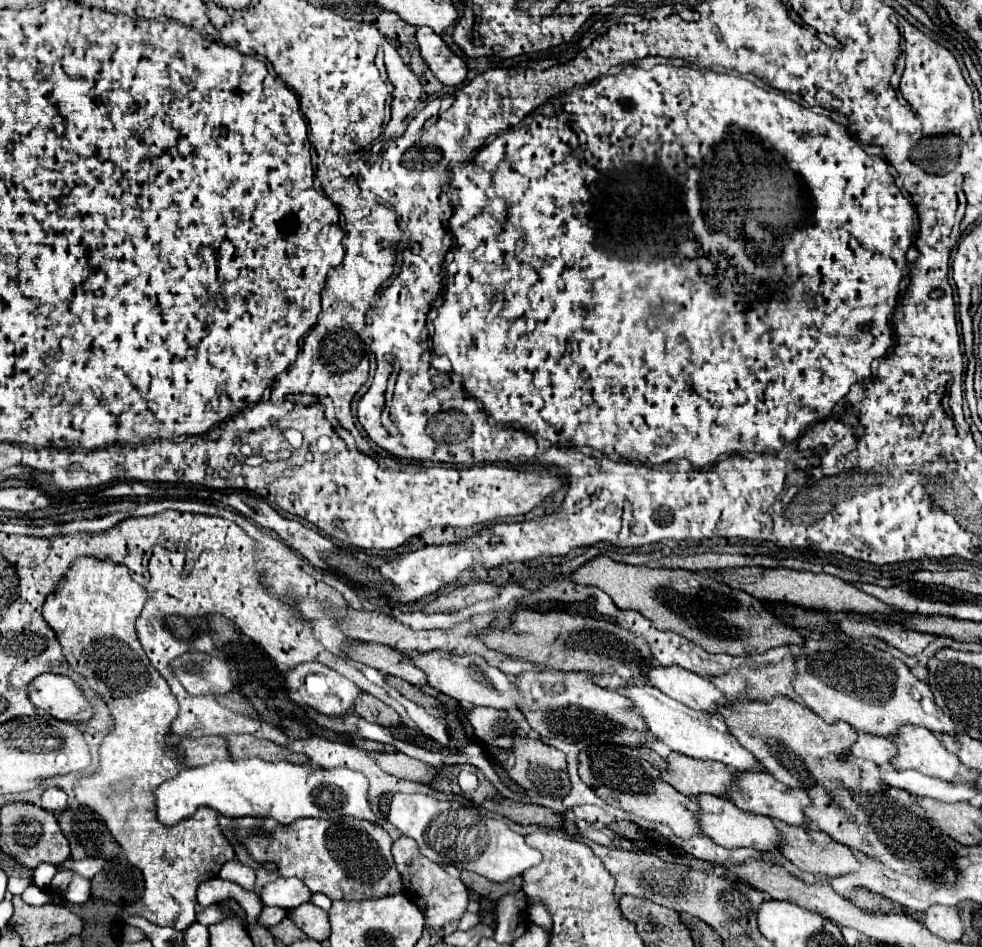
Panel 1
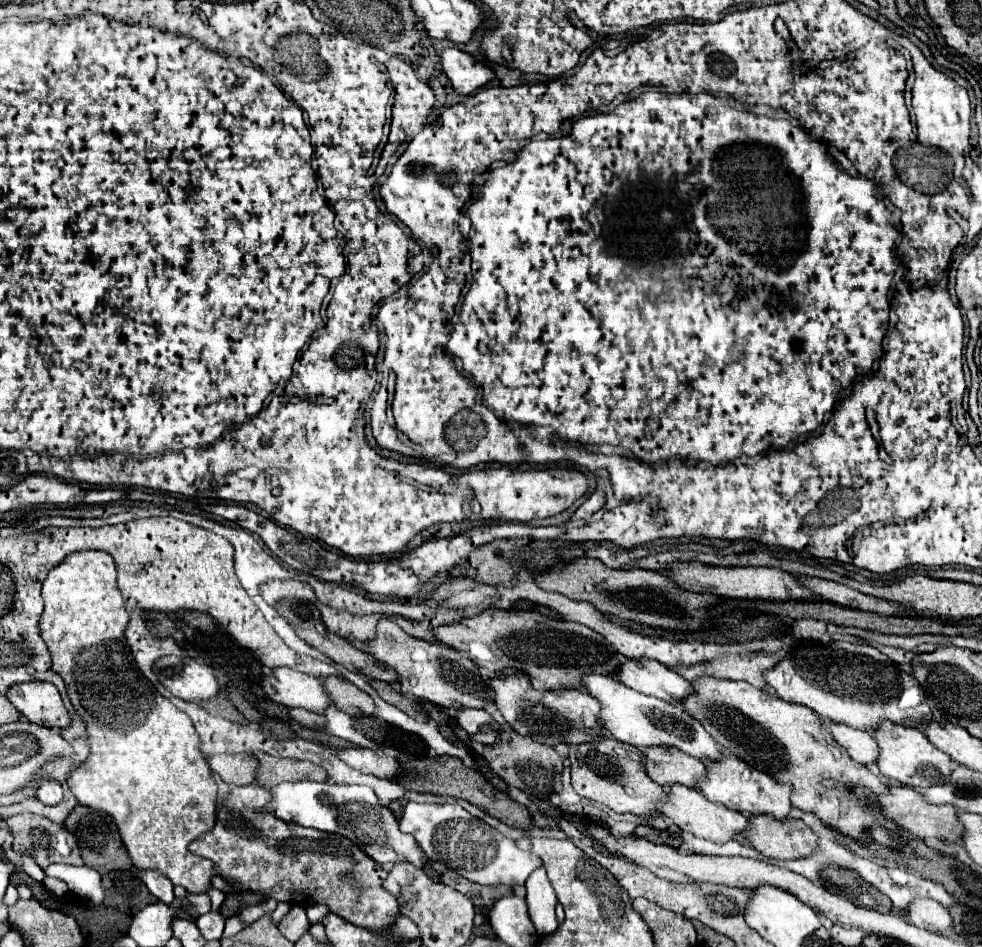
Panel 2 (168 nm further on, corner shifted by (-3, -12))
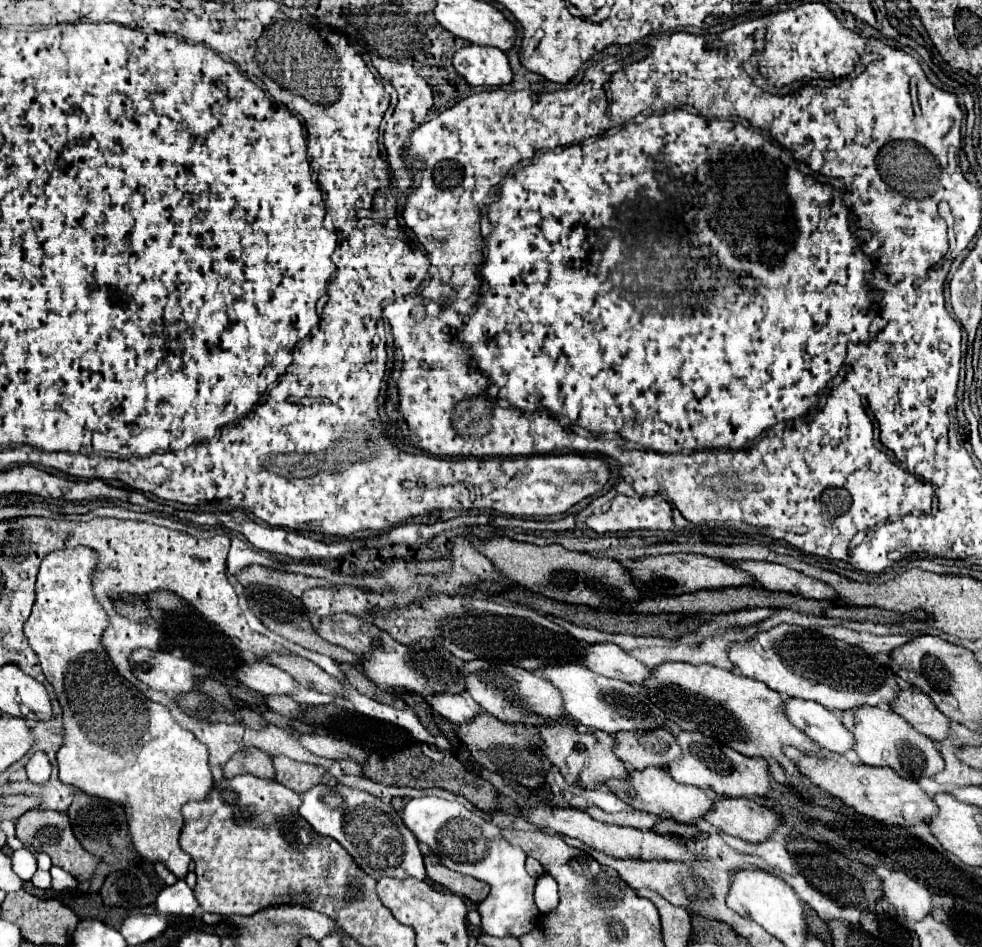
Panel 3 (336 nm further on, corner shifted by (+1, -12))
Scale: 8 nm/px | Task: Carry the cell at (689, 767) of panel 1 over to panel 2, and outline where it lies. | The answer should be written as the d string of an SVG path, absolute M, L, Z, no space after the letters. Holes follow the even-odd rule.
M644 748L646 772L660 786L682 784L688 788L698 788L700 780L706 776L706 764L692 758L676 748Z

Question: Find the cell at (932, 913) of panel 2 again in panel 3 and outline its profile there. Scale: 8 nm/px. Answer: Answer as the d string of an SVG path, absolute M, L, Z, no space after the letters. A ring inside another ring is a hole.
M892 872L882 880L882 890L886 900L908 920L922 920L930 914L932 894L928 888L904 872Z

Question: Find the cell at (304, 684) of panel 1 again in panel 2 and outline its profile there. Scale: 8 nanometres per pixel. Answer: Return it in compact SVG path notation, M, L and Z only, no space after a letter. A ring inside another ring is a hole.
M276 668L270 676L264 674L262 684L266 694L286 708L304 708L322 714L332 704L320 678L292 668Z

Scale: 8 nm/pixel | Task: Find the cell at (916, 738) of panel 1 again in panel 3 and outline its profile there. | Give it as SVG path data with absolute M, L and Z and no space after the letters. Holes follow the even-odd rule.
M864 706L852 708L840 714L842 724L854 734L854 752L868 766L888 766L898 772L902 778L918 780L920 776L934 776L944 770L944 760L936 748L936 744L920 734L914 726L910 726L904 718L900 718L888 706Z

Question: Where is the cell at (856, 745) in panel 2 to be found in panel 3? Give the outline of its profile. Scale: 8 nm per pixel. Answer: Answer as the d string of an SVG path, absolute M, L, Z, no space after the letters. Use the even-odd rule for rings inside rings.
M786 698L784 714L798 730L806 732L806 736L810 736L826 750L844 754L854 744L854 738L844 728L840 716L836 712L826 710L822 704L802 698Z

